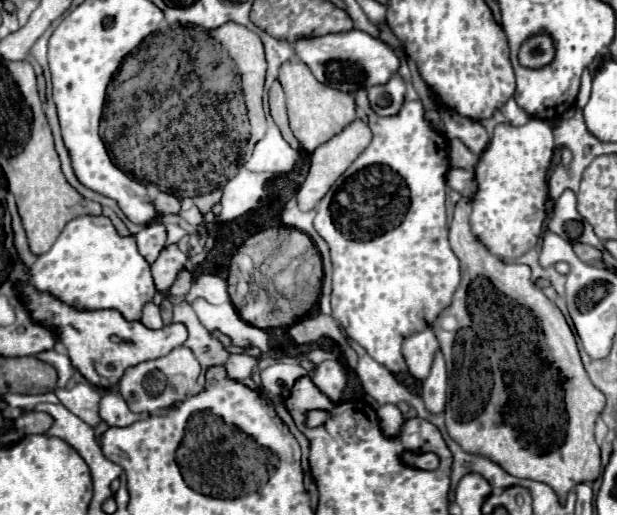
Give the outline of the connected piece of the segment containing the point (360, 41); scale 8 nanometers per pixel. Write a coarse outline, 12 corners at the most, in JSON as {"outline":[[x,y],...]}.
{"outline":[[358,29],[296,43],[320,83],[386,83],[400,59]]}

